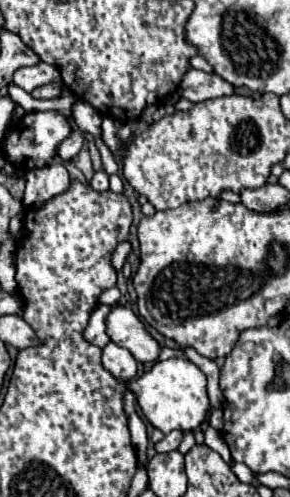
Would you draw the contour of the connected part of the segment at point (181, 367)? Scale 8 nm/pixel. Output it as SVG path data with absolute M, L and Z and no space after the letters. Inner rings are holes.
M167 359L153 363L149 371L137 377L131 383L131 391L135 393L137 403L147 421L167 435L173 429L193 431L203 423L205 413L211 407L205 385L207 381L203 371L195 367L189 359Z

